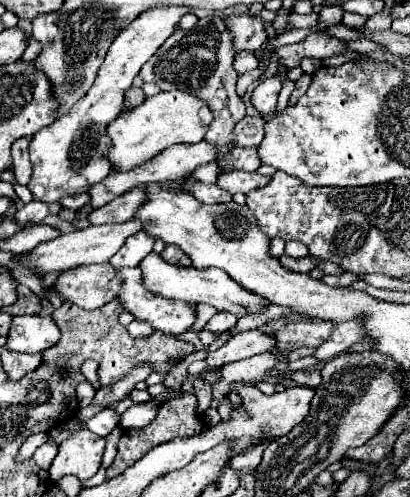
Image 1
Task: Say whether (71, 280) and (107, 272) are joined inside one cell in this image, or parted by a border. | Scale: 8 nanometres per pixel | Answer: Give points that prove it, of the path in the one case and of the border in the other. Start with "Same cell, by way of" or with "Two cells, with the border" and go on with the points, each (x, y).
Same cell, by way of (89, 278)

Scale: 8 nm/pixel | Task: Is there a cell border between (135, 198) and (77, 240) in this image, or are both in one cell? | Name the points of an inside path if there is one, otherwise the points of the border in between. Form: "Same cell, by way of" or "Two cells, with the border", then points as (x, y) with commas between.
Two cells, with the border (91, 225), (123, 223), (135, 218)

